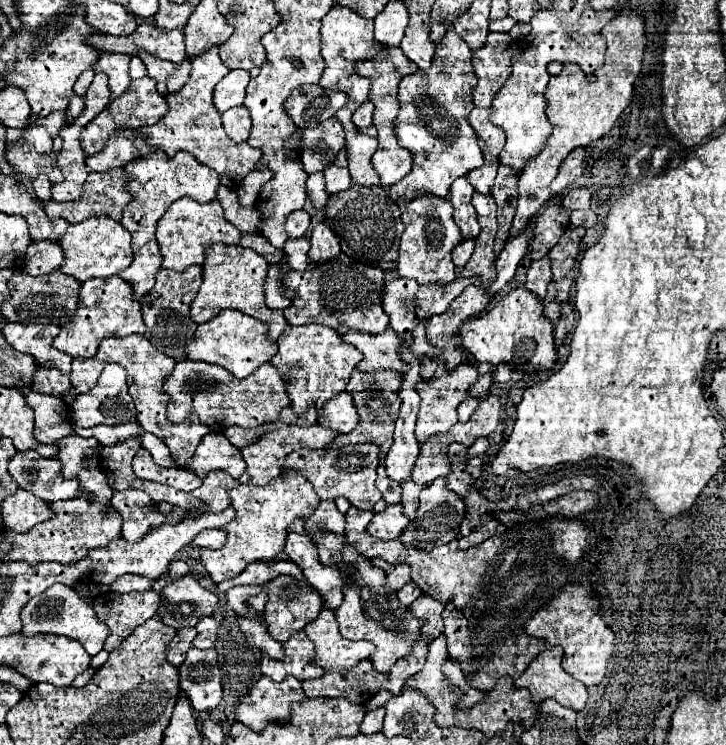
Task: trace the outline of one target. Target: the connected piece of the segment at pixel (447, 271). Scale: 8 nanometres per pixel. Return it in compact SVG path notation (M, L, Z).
M417 195L417 199L411 199L405 203L405 199L397 199L397 205L401 209L401 221L405 225L405 231L401 235L399 245L399 261L397 261L397 273L401 277L415 279L419 285L425 283L449 283L455 279L455 267L451 261L451 251L455 245L463 241L463 235L453 223L453 205L449 199L429 199L429 195Z

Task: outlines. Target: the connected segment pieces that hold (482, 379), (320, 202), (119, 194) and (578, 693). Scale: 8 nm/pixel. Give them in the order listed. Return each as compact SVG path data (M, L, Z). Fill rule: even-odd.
M489 371L489 373L479 375L477 383L469 389L469 395L471 395L471 397L481 397L483 393L487 393L487 391L489 391L491 383L493 383L493 373L491 373L491 371Z
M313 173L307 179L307 197L311 199L315 209L325 209L325 203L329 201L329 193L325 191L323 173Z
M109 169L105 173L90 172L84 185L83 197L77 201L45 203L45 213L49 219L67 219L69 223L79 223L89 217L109 215L115 221L121 219L123 207L129 203L129 193L123 187L121 169ZM101 177L101 179L97 179Z
M555 645L551 649L545 649L529 663L525 673L515 681L515 687L527 687L535 703L551 697L565 707L581 711L587 703L587 687L563 671L561 657L561 647Z

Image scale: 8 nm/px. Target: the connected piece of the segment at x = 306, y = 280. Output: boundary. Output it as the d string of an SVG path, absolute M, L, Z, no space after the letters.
M285 253L279 265L283 269L283 287L295 291L291 307L283 311L291 325L321 323L335 329L337 333L361 331L371 335L377 335L389 327L389 317L381 307L381 295L385 287L385 271L381 267L353 261L353 257L345 253L333 261L315 263L301 273L289 267Z

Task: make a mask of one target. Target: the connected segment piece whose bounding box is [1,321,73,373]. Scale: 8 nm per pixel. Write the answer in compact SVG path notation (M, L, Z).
M5 321L1 333L21 353L29 353L43 367L55 367L59 371L69 373L71 361L69 355L61 355L61 351L53 349L51 341L59 333L57 325L37 325L37 323L9 323Z

